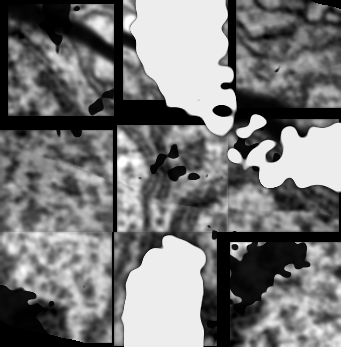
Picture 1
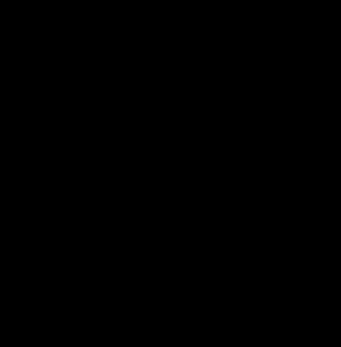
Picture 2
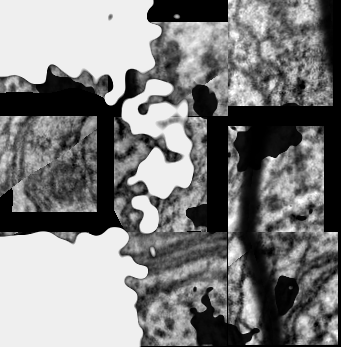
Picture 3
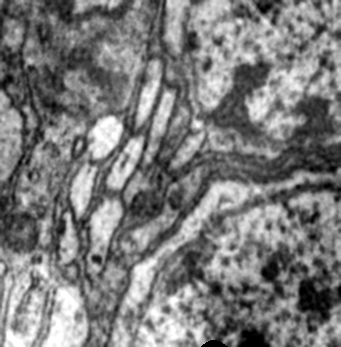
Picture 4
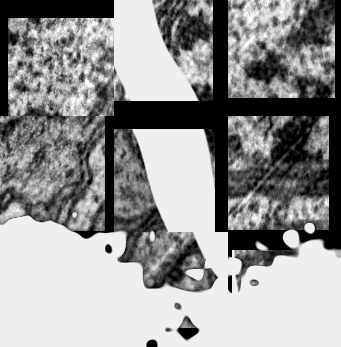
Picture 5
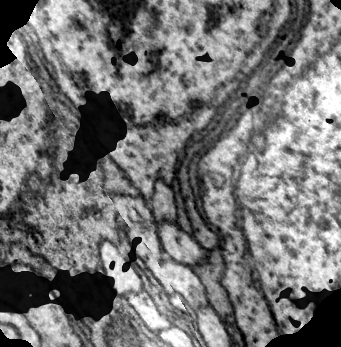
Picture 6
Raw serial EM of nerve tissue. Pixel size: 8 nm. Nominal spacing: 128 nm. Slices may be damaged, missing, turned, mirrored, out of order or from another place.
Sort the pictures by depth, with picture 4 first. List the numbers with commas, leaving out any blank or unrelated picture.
4, 3, 6, 1, 5

